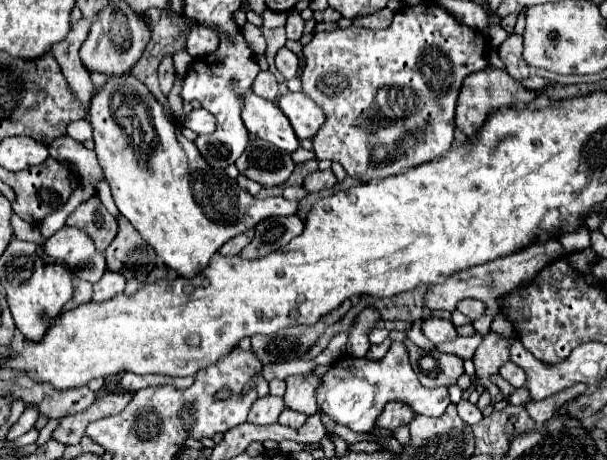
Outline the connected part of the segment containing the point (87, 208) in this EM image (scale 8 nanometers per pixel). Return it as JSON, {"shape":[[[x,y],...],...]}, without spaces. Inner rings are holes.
{"shape":[[[92,197],[86,203],[82,203],[66,219],[66,225],[86,231],[92,237],[98,251],[104,251],[118,233],[116,217],[106,211],[106,207],[100,203],[98,197]]]}

